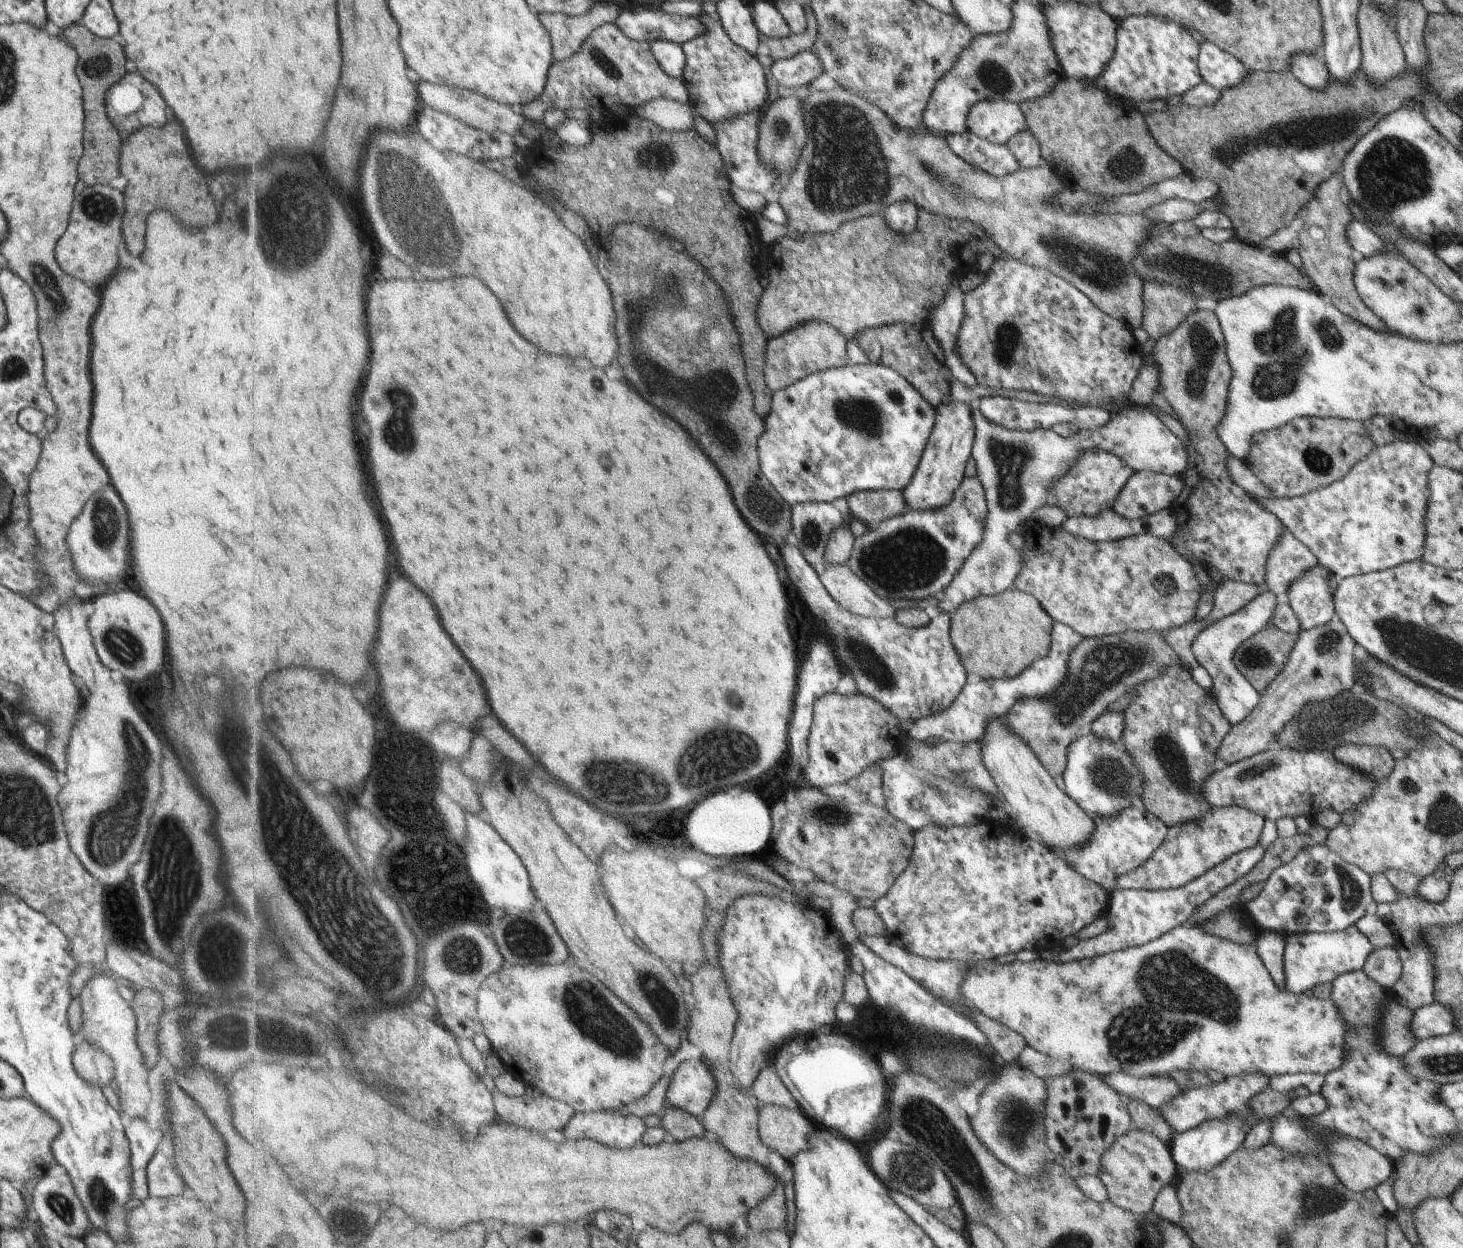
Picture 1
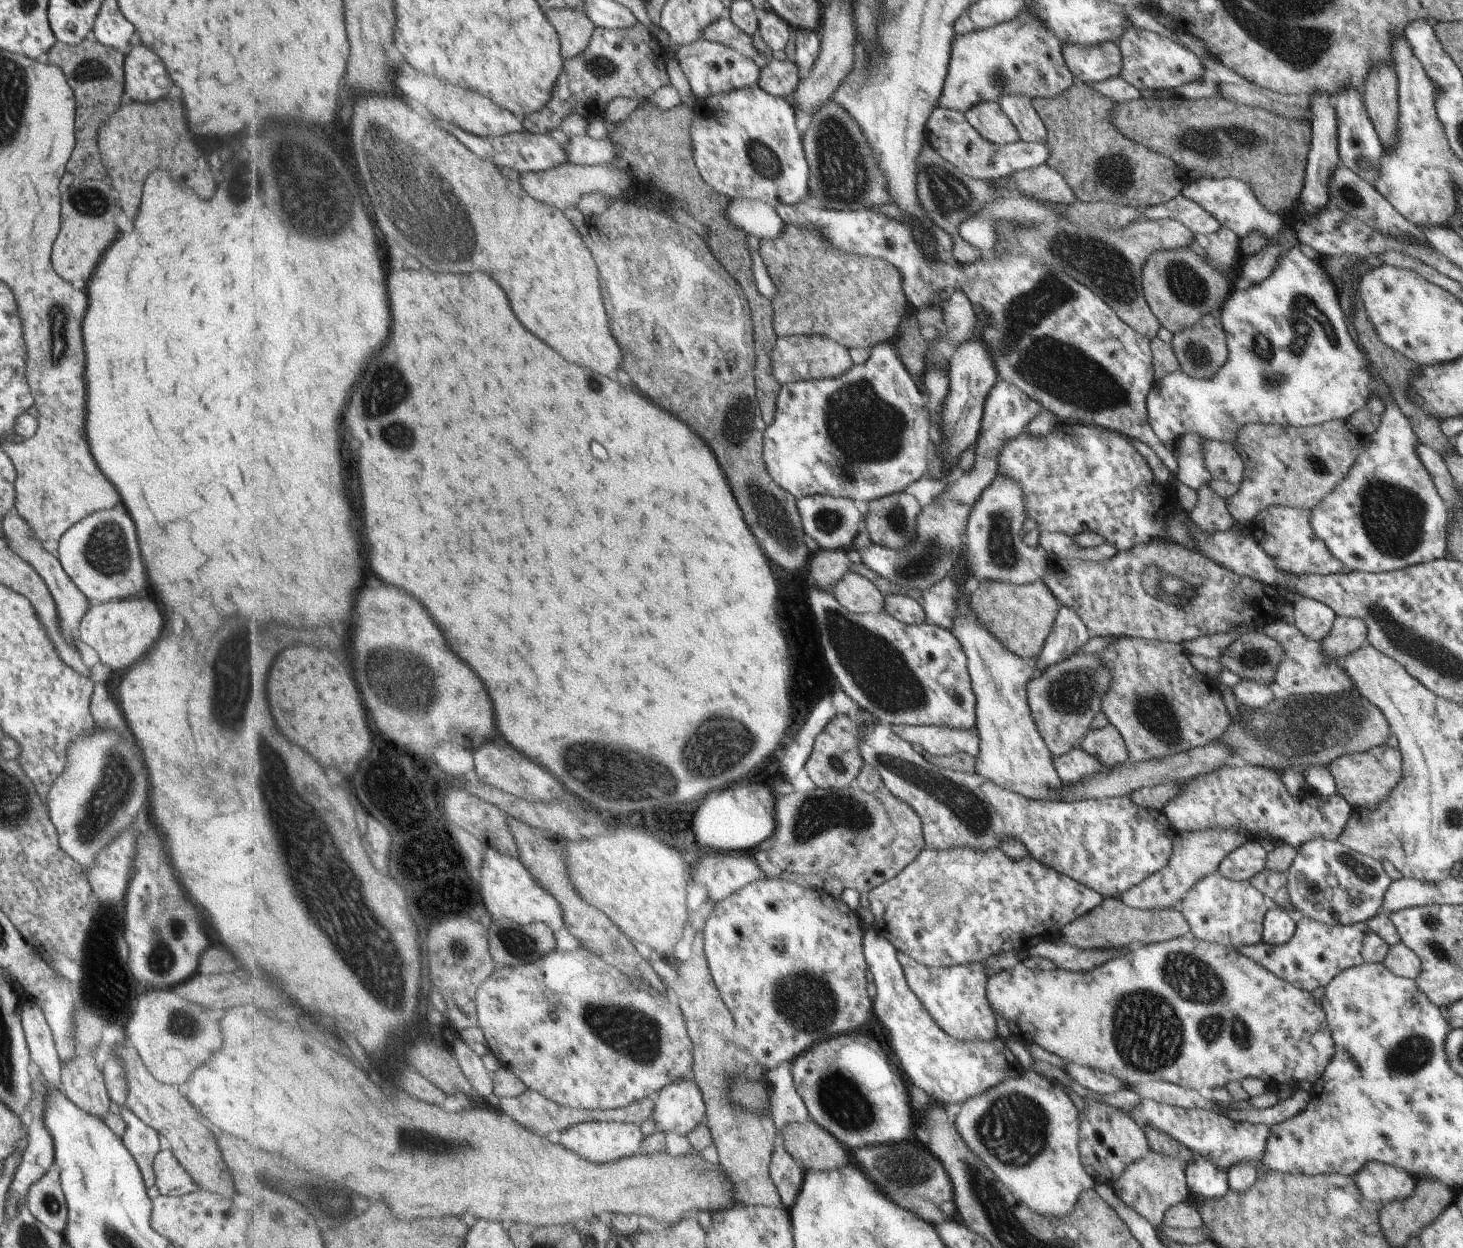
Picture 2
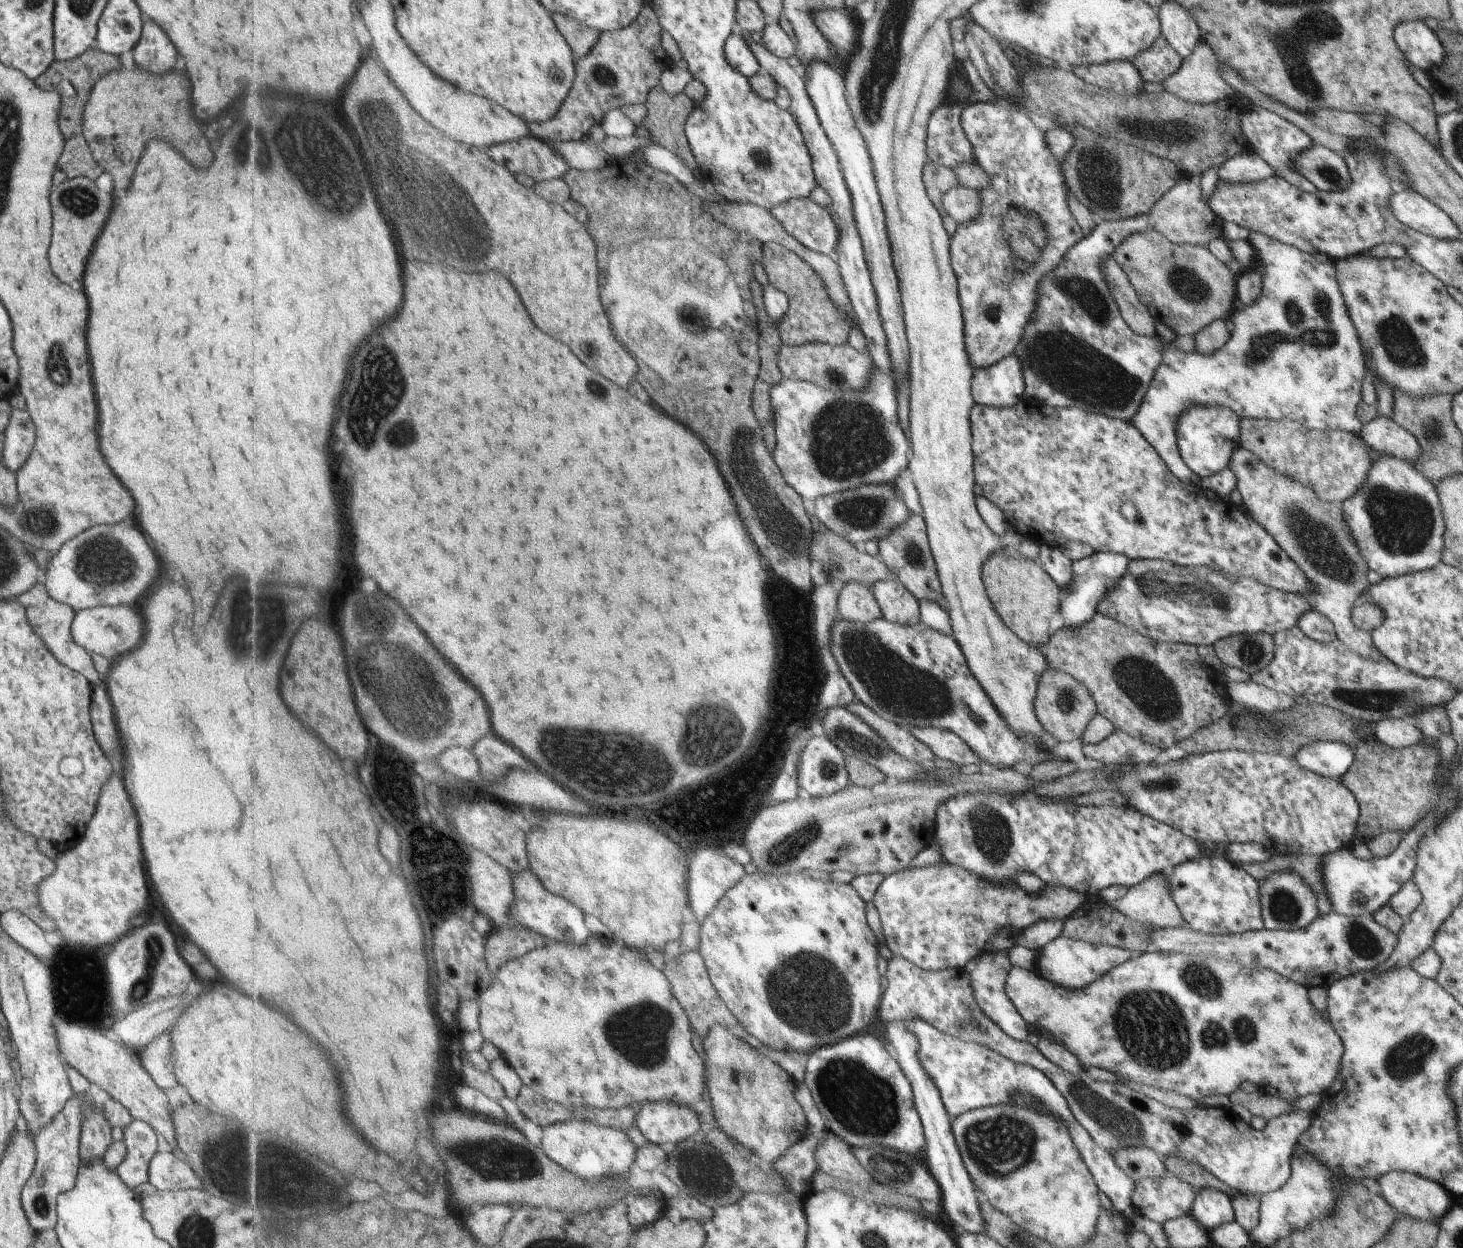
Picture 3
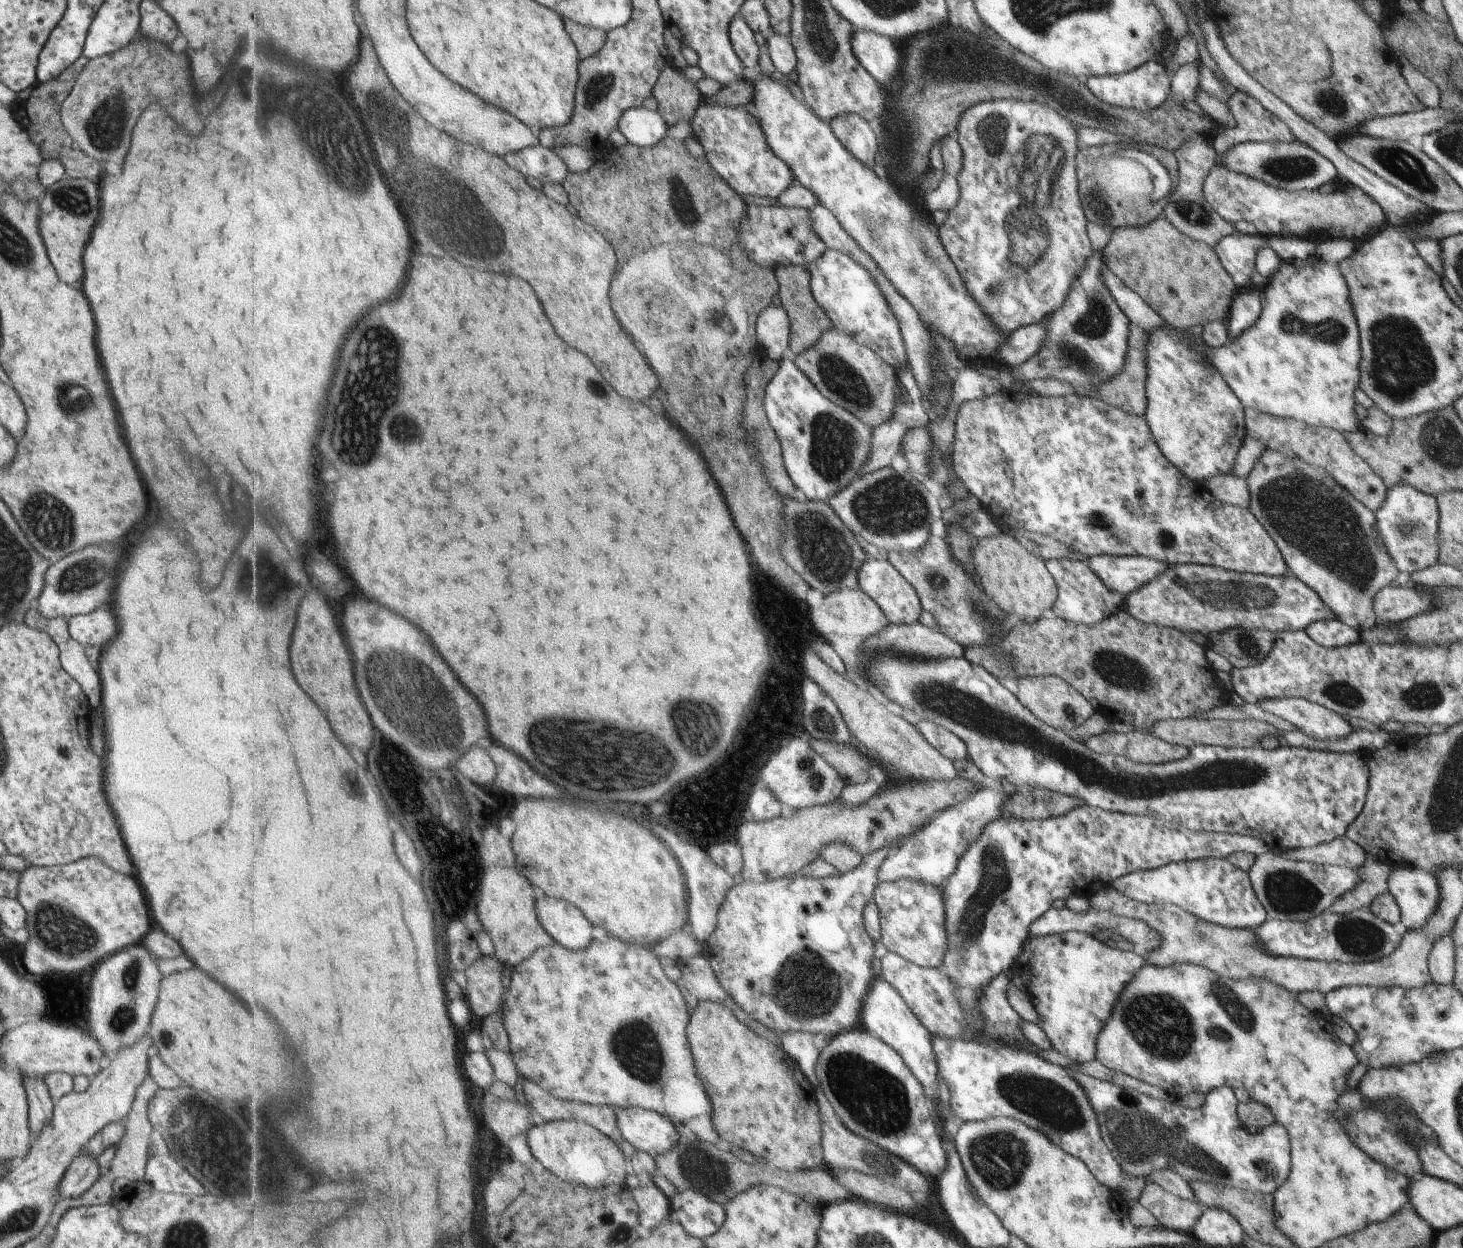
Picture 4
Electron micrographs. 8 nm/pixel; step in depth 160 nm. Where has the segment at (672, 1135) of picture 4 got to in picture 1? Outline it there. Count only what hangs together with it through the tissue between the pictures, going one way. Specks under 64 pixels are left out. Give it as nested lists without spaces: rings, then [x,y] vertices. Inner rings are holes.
[[[705,1058],[684,1061],[674,1072],[666,1095],[666,1106],[681,1108],[703,1118],[717,1094],[717,1080]]]

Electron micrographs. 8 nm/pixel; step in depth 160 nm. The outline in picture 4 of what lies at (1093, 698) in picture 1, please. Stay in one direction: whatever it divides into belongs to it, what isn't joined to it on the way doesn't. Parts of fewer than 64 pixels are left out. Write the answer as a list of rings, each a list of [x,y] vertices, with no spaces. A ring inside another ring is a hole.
[[[1055,675],[1020,677],[1015,682],[1017,689],[1013,693],[1024,708],[1052,728],[1067,732],[1083,724],[1095,712],[1095,708],[1079,691]]]

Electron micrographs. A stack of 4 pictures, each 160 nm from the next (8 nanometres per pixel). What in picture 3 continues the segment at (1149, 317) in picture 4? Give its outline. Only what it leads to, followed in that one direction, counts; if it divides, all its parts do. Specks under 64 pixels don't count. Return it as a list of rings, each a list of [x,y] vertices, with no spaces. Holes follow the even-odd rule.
[[[1249,232],[1247,241],[1260,260],[1258,271],[1263,279],[1263,289],[1253,304],[1239,305],[1228,319],[1231,322],[1229,346],[1223,346],[1213,354],[1199,354],[1195,350],[1185,353],[1176,349],[1175,340],[1161,339],[1161,342],[1165,342],[1165,350],[1161,350],[1160,366],[1157,366],[1144,401],[1130,419],[1132,426],[1151,444],[1179,482],[1193,482],[1194,485],[1201,482],[1201,478],[1195,477],[1195,472],[1189,470],[1181,460],[1175,438],[1179,414],[1197,404],[1225,406],[1233,410],[1239,419],[1288,419],[1303,424],[1310,430],[1337,430],[1358,435],[1362,428],[1355,418],[1355,406],[1361,400],[1359,390],[1363,382],[1363,370],[1366,369],[1363,368],[1356,328],[1348,315],[1347,304],[1343,304],[1343,292],[1337,288],[1338,282],[1335,282],[1336,274],[1333,274],[1331,262],[1317,262],[1313,253],[1281,244],[1261,232]]]

